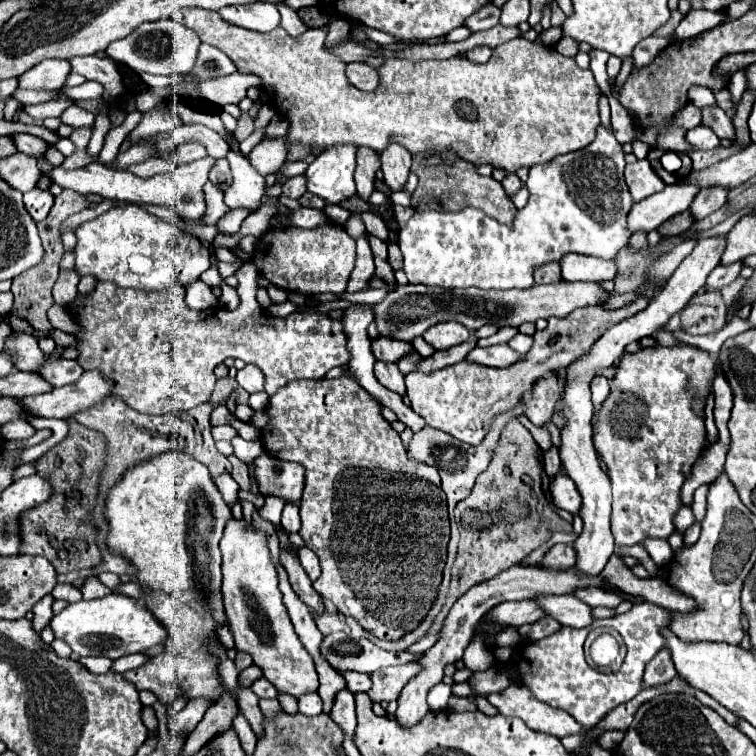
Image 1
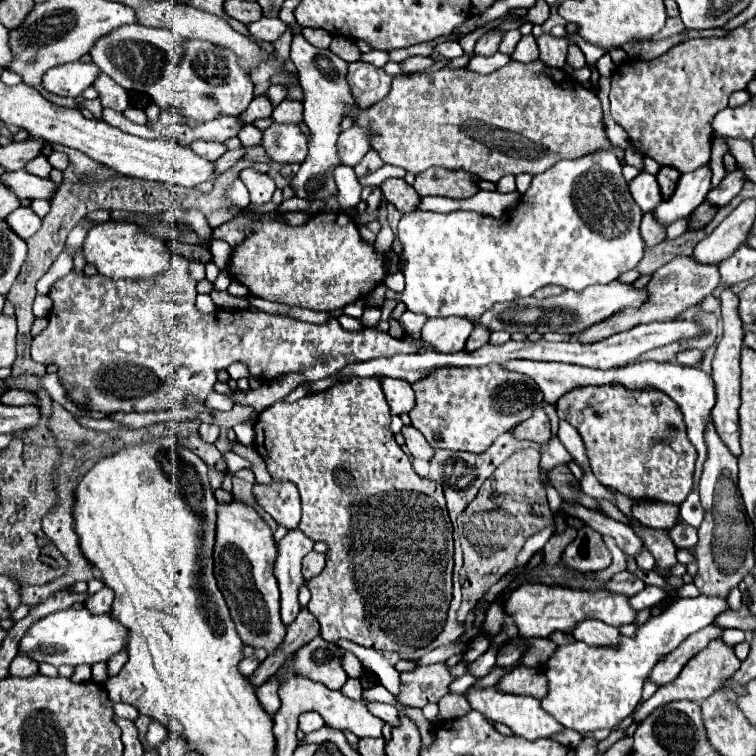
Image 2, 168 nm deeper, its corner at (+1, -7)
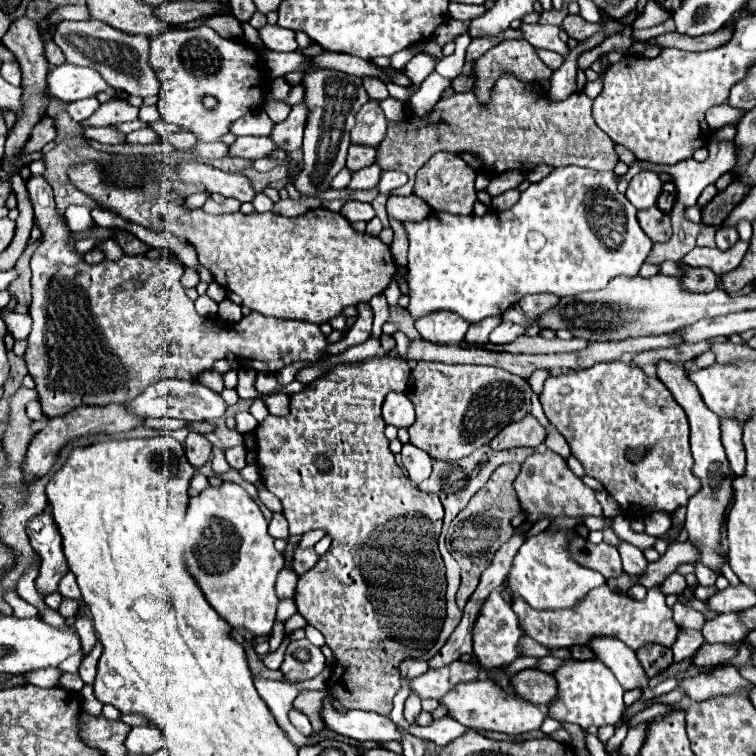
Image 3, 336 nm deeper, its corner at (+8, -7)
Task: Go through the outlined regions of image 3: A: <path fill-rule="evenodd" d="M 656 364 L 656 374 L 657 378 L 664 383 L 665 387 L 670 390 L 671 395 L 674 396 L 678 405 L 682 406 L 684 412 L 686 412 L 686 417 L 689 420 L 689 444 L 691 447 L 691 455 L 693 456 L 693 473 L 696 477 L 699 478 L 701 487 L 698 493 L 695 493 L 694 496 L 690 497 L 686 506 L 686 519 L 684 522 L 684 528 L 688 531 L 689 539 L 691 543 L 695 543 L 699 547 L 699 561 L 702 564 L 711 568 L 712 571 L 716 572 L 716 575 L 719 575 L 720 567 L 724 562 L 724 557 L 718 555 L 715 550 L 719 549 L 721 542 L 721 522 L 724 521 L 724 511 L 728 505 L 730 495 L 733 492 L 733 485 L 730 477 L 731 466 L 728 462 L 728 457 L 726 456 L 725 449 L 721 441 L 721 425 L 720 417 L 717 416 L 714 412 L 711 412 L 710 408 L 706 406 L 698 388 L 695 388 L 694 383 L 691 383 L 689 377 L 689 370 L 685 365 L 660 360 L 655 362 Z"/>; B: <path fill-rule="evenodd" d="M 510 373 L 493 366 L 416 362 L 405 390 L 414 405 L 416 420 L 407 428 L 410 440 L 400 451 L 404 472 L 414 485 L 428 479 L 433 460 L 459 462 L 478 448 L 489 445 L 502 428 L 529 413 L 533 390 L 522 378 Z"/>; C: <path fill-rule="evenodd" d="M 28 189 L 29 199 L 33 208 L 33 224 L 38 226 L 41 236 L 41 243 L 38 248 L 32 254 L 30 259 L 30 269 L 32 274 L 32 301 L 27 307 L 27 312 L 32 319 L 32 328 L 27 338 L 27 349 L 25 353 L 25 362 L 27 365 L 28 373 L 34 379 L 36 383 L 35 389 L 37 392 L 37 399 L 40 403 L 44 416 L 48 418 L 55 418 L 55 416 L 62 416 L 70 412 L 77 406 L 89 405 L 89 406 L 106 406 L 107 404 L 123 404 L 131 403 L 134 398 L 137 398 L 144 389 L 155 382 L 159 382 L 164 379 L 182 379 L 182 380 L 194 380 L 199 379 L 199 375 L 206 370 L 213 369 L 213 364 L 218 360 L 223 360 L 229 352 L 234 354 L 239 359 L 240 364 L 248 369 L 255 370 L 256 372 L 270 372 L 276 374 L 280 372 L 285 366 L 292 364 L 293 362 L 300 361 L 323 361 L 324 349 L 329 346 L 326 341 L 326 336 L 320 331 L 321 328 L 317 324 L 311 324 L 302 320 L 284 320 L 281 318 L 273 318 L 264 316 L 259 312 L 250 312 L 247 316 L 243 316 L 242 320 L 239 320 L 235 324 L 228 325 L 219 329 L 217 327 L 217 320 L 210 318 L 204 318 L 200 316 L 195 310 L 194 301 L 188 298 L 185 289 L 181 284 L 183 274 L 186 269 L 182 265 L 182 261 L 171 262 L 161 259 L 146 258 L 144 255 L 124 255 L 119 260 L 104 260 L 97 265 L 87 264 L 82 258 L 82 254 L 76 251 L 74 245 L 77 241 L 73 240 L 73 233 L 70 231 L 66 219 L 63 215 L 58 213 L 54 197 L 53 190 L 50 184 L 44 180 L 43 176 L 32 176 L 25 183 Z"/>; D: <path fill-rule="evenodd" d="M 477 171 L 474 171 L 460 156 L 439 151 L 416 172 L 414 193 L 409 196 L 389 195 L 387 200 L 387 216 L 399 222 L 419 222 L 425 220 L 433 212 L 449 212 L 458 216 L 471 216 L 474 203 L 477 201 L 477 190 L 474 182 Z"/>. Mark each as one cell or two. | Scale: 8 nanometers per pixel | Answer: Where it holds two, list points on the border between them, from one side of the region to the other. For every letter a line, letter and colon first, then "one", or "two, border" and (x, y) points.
A: one
B: two, border (409, 443), (419, 447), (433, 459)
C: one
D: two, border (413, 194), (419, 195), (433, 211)

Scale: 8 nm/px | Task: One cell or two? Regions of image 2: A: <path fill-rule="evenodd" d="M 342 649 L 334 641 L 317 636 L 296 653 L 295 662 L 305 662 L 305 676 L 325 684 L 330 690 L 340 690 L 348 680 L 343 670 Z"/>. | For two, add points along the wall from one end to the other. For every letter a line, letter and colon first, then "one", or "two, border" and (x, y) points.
A: one

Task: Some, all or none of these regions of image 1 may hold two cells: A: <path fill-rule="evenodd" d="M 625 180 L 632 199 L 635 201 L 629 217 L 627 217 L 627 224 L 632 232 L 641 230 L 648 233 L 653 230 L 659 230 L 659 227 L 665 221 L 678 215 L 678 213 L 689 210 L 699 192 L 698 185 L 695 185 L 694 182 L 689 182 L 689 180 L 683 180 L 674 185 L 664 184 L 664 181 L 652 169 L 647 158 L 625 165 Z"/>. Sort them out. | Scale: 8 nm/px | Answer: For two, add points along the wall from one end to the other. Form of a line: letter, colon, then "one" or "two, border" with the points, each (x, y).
A: two, border (666, 186), (650, 194), (635, 202)

